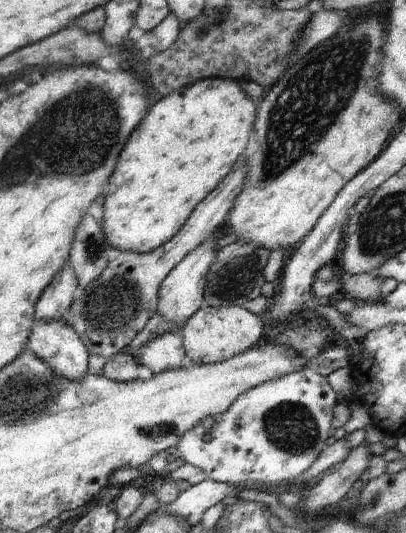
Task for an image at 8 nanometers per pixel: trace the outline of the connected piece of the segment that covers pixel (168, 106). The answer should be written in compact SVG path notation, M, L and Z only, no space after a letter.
M210 78L203 79L193 83L192 85L180 88L172 92L166 97L156 102L149 110L145 118L140 122L140 126L133 131L132 137L125 145L125 152L122 152L119 163L116 164L117 172L113 171L113 178L108 182L109 191L104 198L103 204L103 222L101 226L104 230L108 242L114 249L119 249L121 252L131 251L136 253L148 253L162 247L166 242L169 242L176 234L181 232L181 229L188 222L193 211L212 194L213 191L223 182L226 176L233 170L240 156L249 151L252 147L254 128L257 120L257 106L251 102L251 98L239 88L237 81L231 81L227 78Z

